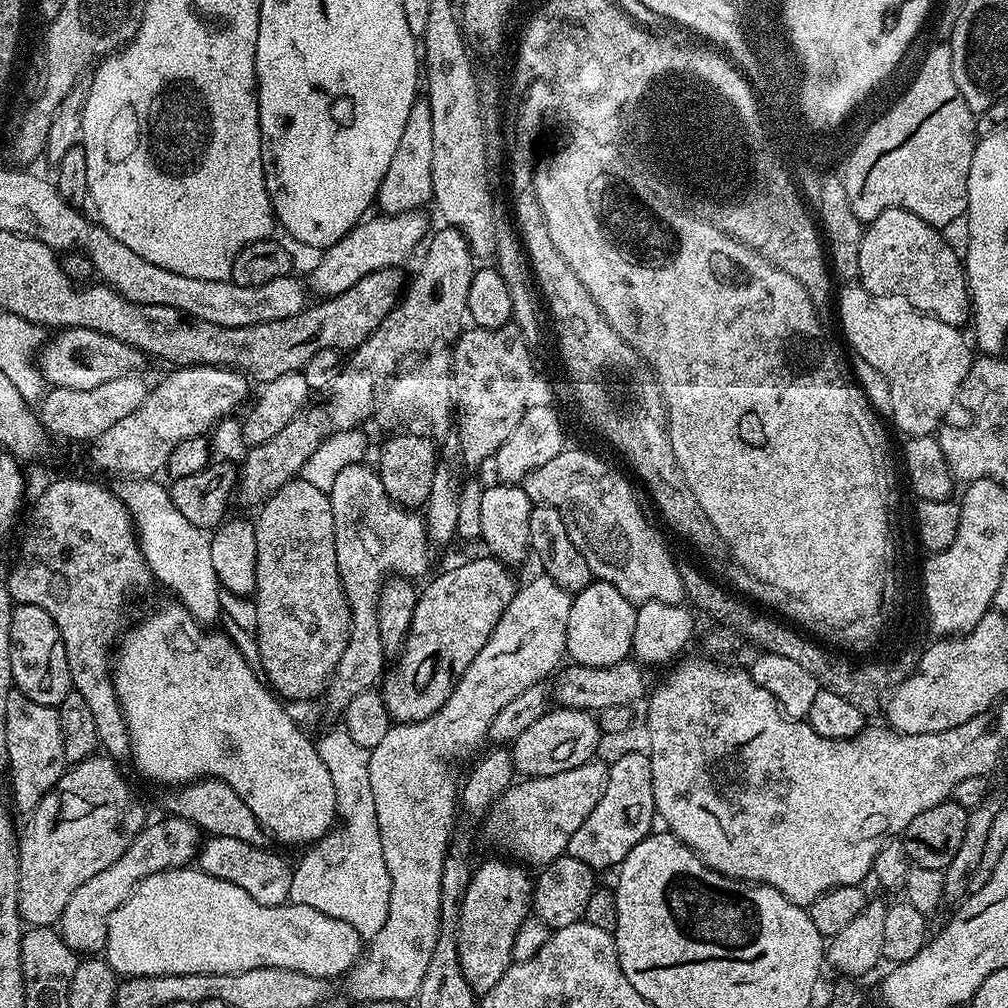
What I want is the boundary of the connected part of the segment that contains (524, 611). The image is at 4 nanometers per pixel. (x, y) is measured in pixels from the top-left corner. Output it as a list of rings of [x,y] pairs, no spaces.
[[[537,574],[529,584],[521,583],[510,606],[506,606],[506,614],[498,618],[494,634],[490,634],[486,646],[478,650],[474,662],[466,666],[466,674],[462,674],[443,706],[430,714],[430,718],[405,724],[393,723],[386,730],[382,742],[370,749],[370,791],[374,794],[378,830],[382,834],[382,856],[392,885],[386,926],[371,936],[366,951],[346,974],[350,999],[357,1002],[412,1002],[417,999],[439,936],[440,883],[450,841],[448,827],[456,816],[456,810],[458,812],[458,780],[456,784],[456,772],[452,769],[452,763],[462,759],[467,752],[474,751],[480,743],[485,743],[494,718],[502,706],[510,702],[510,698],[518,698],[522,690],[530,690],[530,686],[547,681],[547,676],[551,677],[561,667],[560,659],[565,659],[568,651],[566,622],[570,622],[572,597],[573,593],[543,574]]]

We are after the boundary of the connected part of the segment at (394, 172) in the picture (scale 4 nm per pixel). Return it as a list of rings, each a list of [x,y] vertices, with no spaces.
[[[418,98],[410,106],[410,115],[402,130],[398,150],[390,158],[390,166],[382,178],[382,186],[376,195],[376,204],[381,213],[396,216],[400,212],[415,212],[423,209],[424,203],[432,200],[432,175],[430,166],[434,162],[434,122],[430,118],[427,99]]]

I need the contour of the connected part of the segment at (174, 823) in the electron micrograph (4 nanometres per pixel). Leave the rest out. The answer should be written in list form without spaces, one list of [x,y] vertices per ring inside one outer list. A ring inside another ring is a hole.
[[[168,814],[165,820],[145,823],[142,831],[130,842],[126,854],[114,862],[114,866],[106,866],[102,874],[94,874],[90,882],[82,882],[70,902],[66,902],[66,910],[58,921],[60,937],[77,954],[96,954],[108,941],[108,919],[126,902],[133,890],[150,874],[165,872],[171,868],[182,868],[191,865],[197,859],[202,843],[202,832],[191,820],[183,820]]]

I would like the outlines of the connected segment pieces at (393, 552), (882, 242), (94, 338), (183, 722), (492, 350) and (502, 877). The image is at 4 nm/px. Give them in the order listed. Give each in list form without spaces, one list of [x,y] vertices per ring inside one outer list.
[[[361,462],[346,466],[328,492],[334,514],[338,574],[352,615],[346,650],[342,650],[342,658],[338,658],[338,666],[332,671],[326,689],[328,708],[336,714],[343,713],[344,707],[358,694],[375,689],[386,671],[382,630],[378,628],[378,598],[385,579],[393,574],[400,578],[427,577],[432,564],[433,549],[423,515],[394,503],[382,486],[379,471],[366,465]]]
[[[891,208],[878,214],[878,218],[870,221],[864,230],[862,250],[859,251],[858,284],[870,295],[880,295],[885,298],[904,296],[914,309],[936,316],[944,323],[955,326],[967,325],[970,320],[970,297],[962,256],[940,236],[943,235],[932,225],[901,208]]]
[[[66,328],[55,333],[38,353],[38,369],[52,388],[69,388],[70,390],[94,390],[114,378],[139,373],[139,368],[146,363],[143,352],[129,344],[118,342],[98,330],[85,328]]]
[[[171,602],[165,608],[160,608],[157,612],[152,612],[141,624],[136,624],[127,629],[121,635],[115,649],[114,659],[111,661],[112,685],[116,691],[116,697],[120,703],[120,709],[124,715],[124,721],[128,727],[128,746],[130,749],[130,761],[148,780],[153,780],[156,784],[168,784],[167,786],[179,786],[191,784],[194,780],[211,778],[226,782],[250,806],[250,814],[258,821],[265,833],[270,834],[276,840],[281,840],[284,844],[304,844],[311,846],[320,840],[337,823],[336,799],[334,798],[334,782],[330,778],[330,770],[326,770],[326,765],[322,763],[322,758],[318,758],[318,750],[313,737],[308,737],[301,725],[295,724],[287,707],[282,703],[281,697],[273,692],[271,687],[254,670],[250,670],[246,664],[246,659],[237,650],[232,642],[232,637],[220,632],[208,632],[199,620],[182,607],[179,602]]]
[[[508,325],[500,328],[478,328],[475,326],[465,329],[464,332],[457,337],[454,347],[450,352],[450,375],[452,378],[452,387],[454,389],[454,424],[455,427],[460,427],[460,456],[464,459],[464,464],[468,468],[476,468],[479,464],[484,464],[493,459],[498,449],[502,446],[502,442],[506,442],[506,438],[510,438],[510,434],[514,434],[514,426],[518,426],[518,422],[522,422],[522,414],[527,408],[533,408],[534,406],[544,406],[551,404],[553,401],[552,392],[549,384],[545,378],[538,375],[536,372],[536,366],[534,364],[534,358],[530,352],[531,345],[524,336],[521,334],[519,328],[515,325]]]
[[[505,860],[479,861],[465,892],[458,926],[457,954],[461,972],[477,994],[488,992],[506,974],[514,959],[515,935],[532,912],[534,880],[523,863]]]

